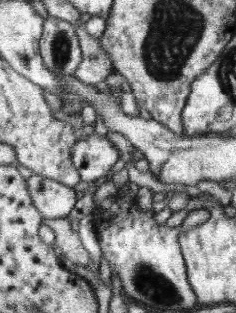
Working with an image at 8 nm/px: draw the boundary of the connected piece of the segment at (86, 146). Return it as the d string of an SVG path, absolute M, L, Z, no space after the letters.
M93 134L87 139L78 141L73 148L73 164L81 173L83 181L100 182L106 179L106 174L118 162L118 148L105 135Z

